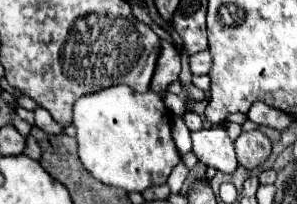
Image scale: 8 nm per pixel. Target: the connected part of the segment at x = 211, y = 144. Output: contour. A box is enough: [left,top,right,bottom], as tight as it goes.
[191,127,239,173]

